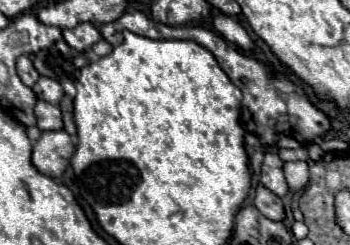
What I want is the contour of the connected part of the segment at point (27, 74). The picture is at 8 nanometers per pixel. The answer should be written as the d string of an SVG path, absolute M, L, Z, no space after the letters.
M19 57L17 59L17 75L21 77L21 81L27 85L27 87L33 87L39 79L39 73L35 71L33 67L33 61L29 57Z

